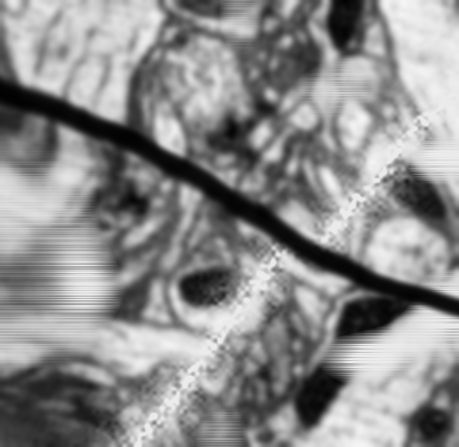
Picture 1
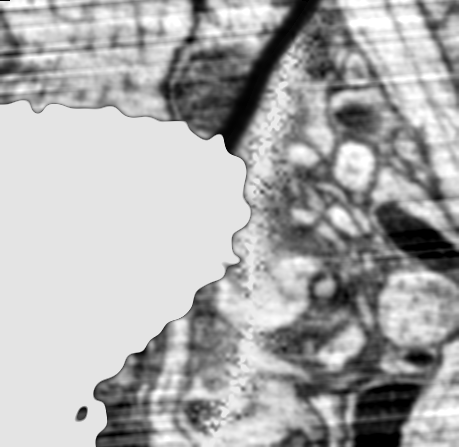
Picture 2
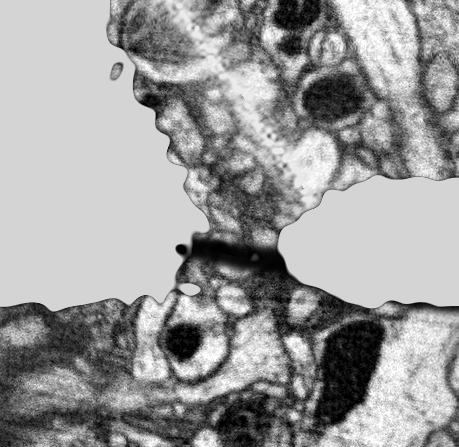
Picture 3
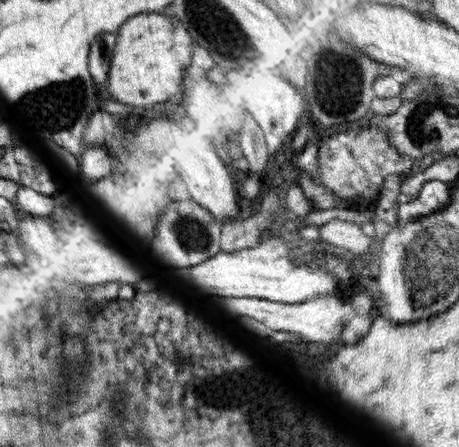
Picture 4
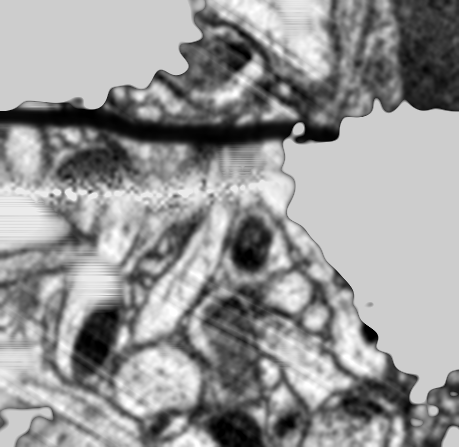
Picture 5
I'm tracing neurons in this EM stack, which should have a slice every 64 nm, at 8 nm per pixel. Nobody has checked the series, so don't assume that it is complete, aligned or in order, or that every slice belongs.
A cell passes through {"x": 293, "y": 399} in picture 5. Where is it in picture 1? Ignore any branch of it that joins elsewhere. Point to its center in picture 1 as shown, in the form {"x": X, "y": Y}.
{"x": 313, "y": 306}

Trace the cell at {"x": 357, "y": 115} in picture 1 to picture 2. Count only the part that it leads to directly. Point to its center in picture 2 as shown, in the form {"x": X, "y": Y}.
{"x": 353, "y": 169}

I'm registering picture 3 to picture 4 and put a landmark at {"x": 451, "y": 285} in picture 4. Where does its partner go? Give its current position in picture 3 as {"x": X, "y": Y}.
{"x": 150, "y": 8}

